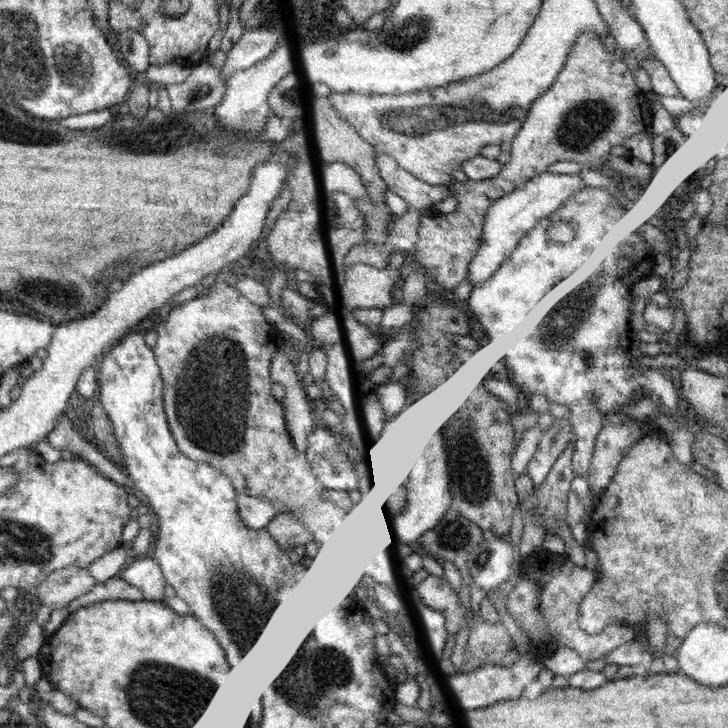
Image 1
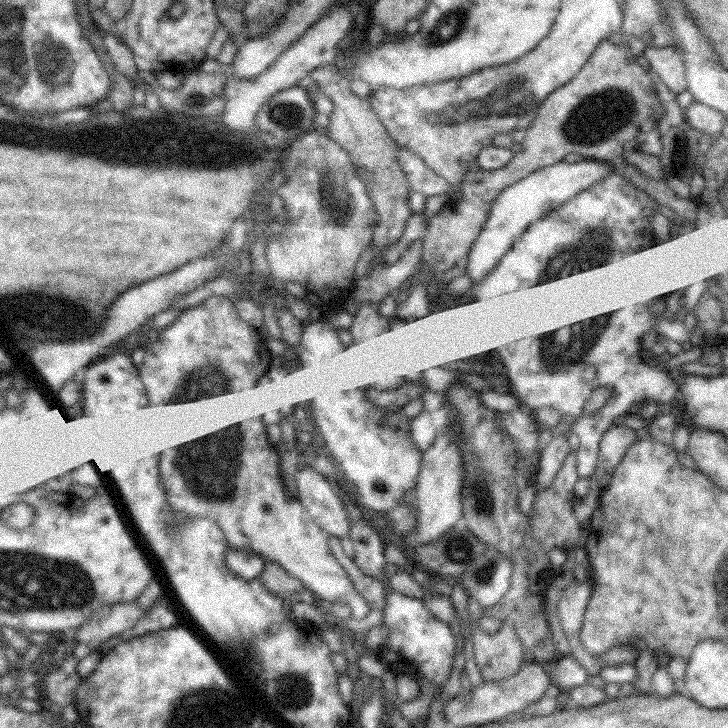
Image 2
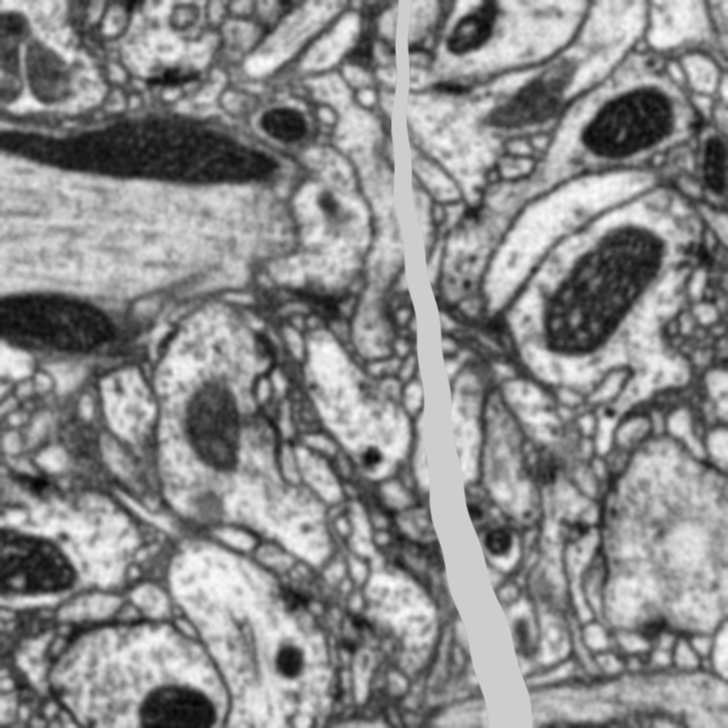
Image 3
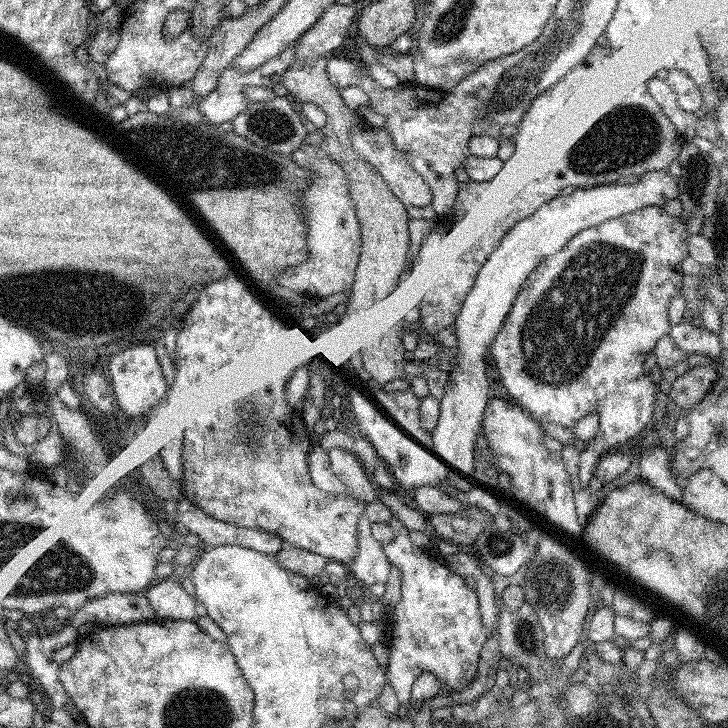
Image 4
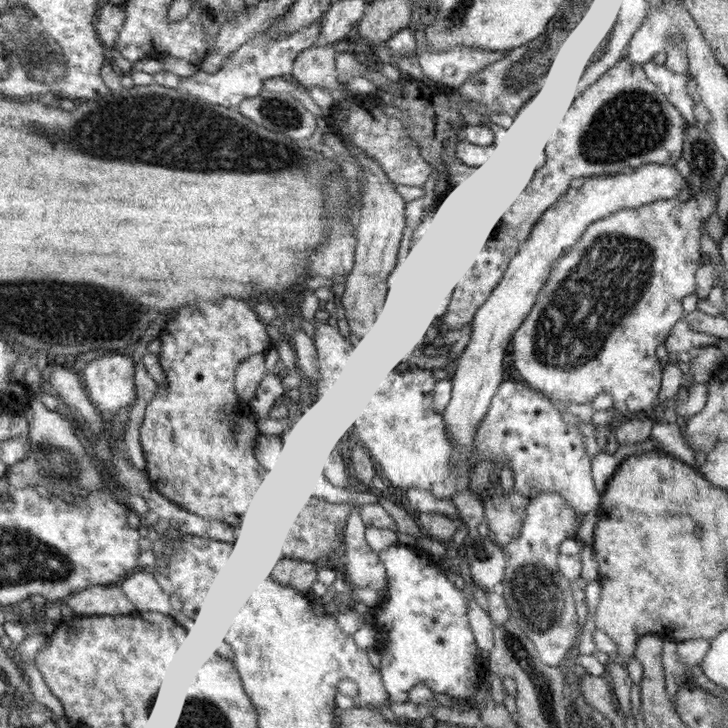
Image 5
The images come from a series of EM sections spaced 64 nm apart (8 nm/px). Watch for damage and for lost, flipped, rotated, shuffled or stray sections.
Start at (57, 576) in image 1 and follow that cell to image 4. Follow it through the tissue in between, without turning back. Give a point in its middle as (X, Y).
(113, 608)

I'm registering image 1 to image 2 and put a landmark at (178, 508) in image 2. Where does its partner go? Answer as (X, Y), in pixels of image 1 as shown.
(181, 455)

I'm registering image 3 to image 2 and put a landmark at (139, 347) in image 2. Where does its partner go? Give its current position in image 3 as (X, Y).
(150, 355)

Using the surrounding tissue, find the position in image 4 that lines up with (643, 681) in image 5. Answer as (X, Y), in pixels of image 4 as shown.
(655, 663)

